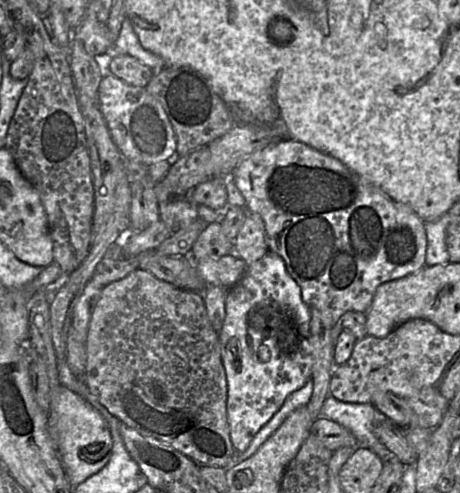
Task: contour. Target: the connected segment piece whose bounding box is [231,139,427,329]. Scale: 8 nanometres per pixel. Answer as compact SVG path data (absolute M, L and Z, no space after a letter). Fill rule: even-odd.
M285 139L257 150L243 158L232 173L234 184L245 199L247 212L258 214L265 225L268 251L278 254L285 262L289 275L301 288L302 299L308 306L311 316L318 316L325 328L333 329L342 315L348 311L366 313L371 306L375 291L379 285L412 274L425 264L427 238L424 221L407 204L394 201L378 186L370 183L348 168L337 158L293 139Z

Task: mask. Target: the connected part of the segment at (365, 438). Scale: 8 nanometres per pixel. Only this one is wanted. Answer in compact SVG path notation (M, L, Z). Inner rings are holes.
M328 393L321 416L348 429L356 437L358 447L370 449L384 462L395 457L374 433L376 425L387 418L373 405L339 401Z

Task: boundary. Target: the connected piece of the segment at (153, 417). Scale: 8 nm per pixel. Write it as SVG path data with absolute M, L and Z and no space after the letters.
M140 268L106 285L88 327L84 382L120 421L170 445L200 466L226 469L238 463L227 420L227 382L218 333L208 317L203 294L179 289Z

